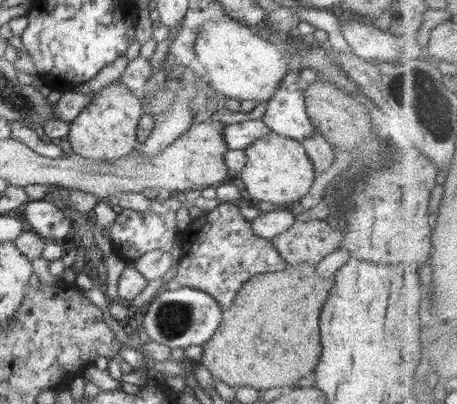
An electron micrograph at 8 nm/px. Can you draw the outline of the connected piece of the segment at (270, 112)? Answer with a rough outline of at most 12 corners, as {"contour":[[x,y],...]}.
{"contour":[[290,71],[268,100],[262,121],[299,143],[316,131],[303,93],[320,75]]}

